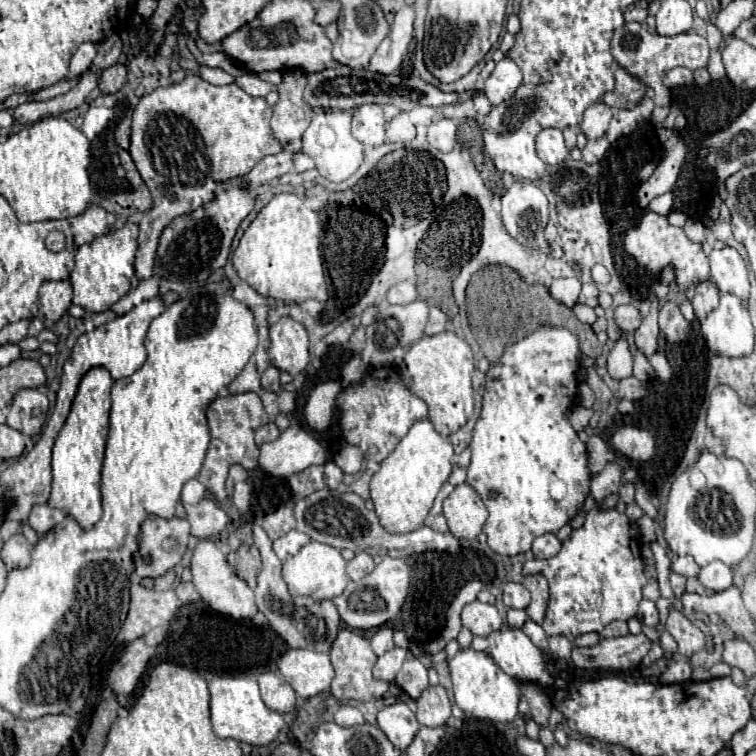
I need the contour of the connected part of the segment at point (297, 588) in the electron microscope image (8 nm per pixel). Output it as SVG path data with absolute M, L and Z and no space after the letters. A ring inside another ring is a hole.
M317 541L307 543L305 547L301 547L301 551L297 555L283 561L283 579L285 579L287 587L289 587L291 597L307 595L307 597L313 597L313 599L332 599L330 601L333 601L353 581L347 575L346 566L347 562L355 555L357 553L347 549L347 547L337 549L337 547L331 547L331 545L317 543Z

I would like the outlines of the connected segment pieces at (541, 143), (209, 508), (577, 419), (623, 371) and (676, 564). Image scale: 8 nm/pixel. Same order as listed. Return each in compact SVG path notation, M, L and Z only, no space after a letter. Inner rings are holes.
M543 129L537 139L537 155L547 163L547 165L559 165L567 159L569 151L563 141L563 133L559 129Z
M203 499L195 505L185 505L185 511L187 521L191 523L191 535L197 539L215 537L227 525L227 513L211 499Z
M575 407L571 411L571 423L575 427L575 431L583 431L589 423L589 419L593 417L593 409L585 409L585 407Z
M621 335L615 341L613 349L609 351L607 369L613 379L625 379L625 377L633 375L633 351L631 351L631 345L625 339L625 335Z
M689 555L677 557L677 559L673 561L671 569L673 569L675 573L679 573L679 575L685 575L685 577L697 577L697 573L699 573L697 563L695 563L695 561L693 561Z

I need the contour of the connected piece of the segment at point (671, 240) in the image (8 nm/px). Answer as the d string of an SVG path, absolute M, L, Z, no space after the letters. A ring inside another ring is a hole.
M649 211L635 229L627 231L625 251L631 257L635 257L637 263L649 273L659 273L665 265L673 265L679 289L687 289L691 283L699 283L699 281L709 279L709 261L707 261L705 253L701 251L701 245L689 241L681 227L669 225L667 217L661 217L653 211Z

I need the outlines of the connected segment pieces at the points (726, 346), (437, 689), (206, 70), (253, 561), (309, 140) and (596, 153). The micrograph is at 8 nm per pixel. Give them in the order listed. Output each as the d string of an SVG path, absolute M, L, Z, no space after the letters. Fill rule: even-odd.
M721 295L721 303L701 323L701 333L713 353L745 357L753 353L753 325L737 295Z
M429 685L417 703L417 721L425 727L445 725L451 717L451 703L443 685Z
M201 67L201 77L209 81L211 85L231 85L235 79L225 73L223 69L211 69L211 67Z
M241 545L241 549L229 553L229 563L237 569L239 577L249 583L249 587L257 585L257 575L261 571L261 557L255 545Z
M325 109L313 117L311 125L303 133L303 153L307 153L315 161L317 171L333 183L349 179L365 161L365 147L351 133L351 119L353 115L343 109Z
M601 137L601 139L587 141L587 145L581 151L583 153L583 161L585 163L599 163L605 157L605 153L607 153L611 143L613 143L613 137Z

